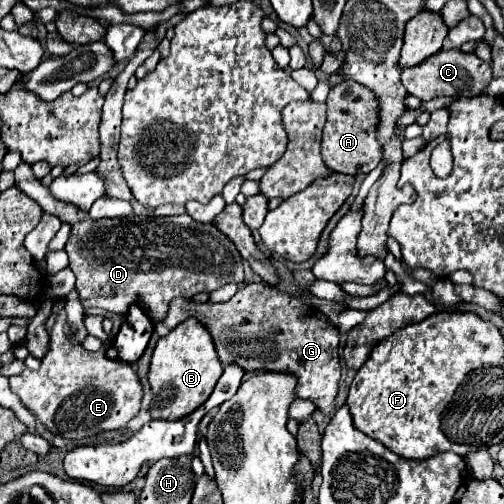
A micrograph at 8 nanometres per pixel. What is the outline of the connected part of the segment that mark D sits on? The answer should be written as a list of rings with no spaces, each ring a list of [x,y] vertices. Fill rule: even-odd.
[[[28,163],[14,169],[16,187],[32,197],[46,213],[58,215],[60,221],[72,225],[72,235],[66,243],[70,269],[76,275],[76,291],[82,307],[100,307],[112,313],[126,315],[128,307],[138,301],[148,309],[154,323],[162,321],[168,303],[174,297],[192,297],[198,291],[216,291],[228,283],[242,285],[242,257],[234,243],[220,233],[212,223],[196,223],[190,215],[176,217],[122,217],[92,221],[86,211],[56,201],[48,187],[42,187]]]

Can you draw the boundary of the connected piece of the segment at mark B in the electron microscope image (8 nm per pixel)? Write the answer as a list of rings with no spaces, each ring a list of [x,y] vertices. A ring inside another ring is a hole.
[[[188,317],[188,321],[180,323],[156,343],[148,373],[148,381],[154,391],[154,399],[150,403],[152,419],[178,419],[192,413],[210,397],[220,375],[222,363],[216,357],[210,329],[206,329],[206,325],[202,325],[194,317]]]

